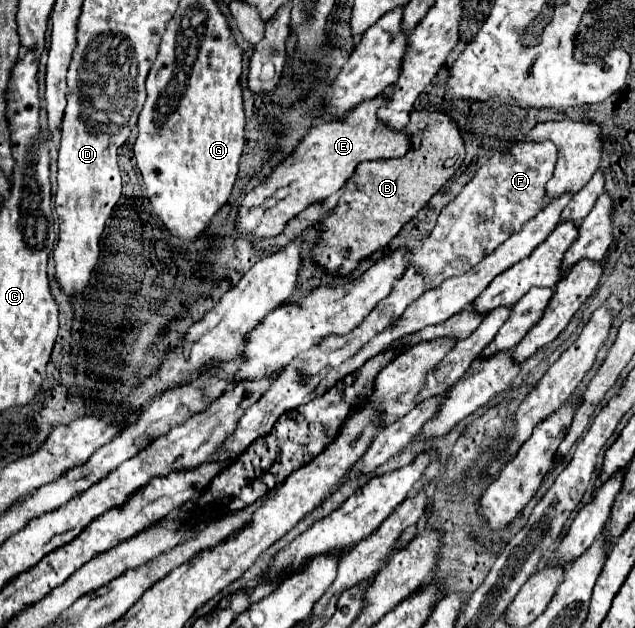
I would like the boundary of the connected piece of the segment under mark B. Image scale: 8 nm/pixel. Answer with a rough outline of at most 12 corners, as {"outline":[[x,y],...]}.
{"outline":[[413,111],[407,155],[363,161],[313,259],[347,275],[463,165],[447,113]]}

